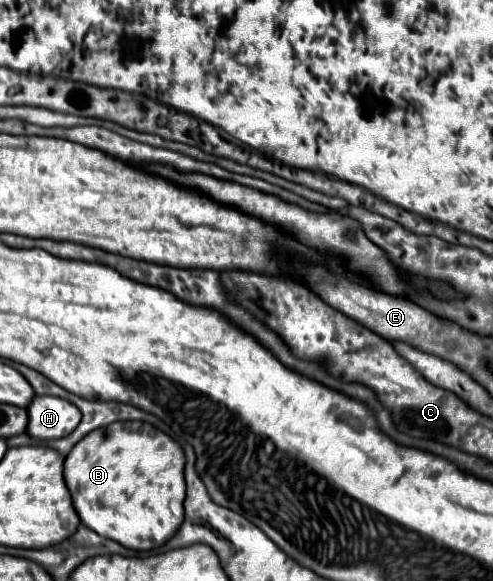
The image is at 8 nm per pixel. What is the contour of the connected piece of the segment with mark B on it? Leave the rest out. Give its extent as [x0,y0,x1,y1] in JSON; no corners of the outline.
[64,421,186,551]

